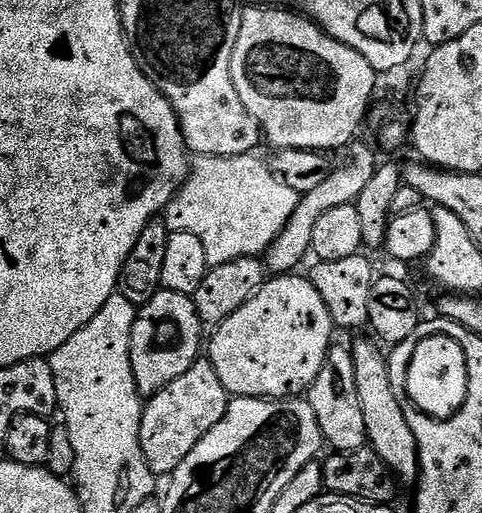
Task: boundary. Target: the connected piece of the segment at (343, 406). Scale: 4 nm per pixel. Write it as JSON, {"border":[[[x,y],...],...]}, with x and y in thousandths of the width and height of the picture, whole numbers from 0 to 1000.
{"border":[[[687,676],[672,713],[664,713],[664,729],[656,729],[656,745],[647,745],[639,760],[639,778],[668,840],[668,856],[683,871],[687,865],[693,881],[728,881],[761,871],[755,805],[747,799],[747,776],[739,768],[739,721],[730,713],[724,676]]]}

